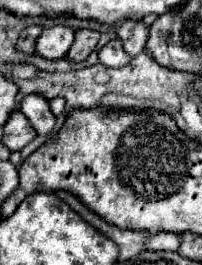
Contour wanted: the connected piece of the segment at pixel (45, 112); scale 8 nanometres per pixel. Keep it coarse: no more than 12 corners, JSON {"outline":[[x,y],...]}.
{"outline":[[29,94],[19,108],[37,134],[49,134],[55,116],[39,94]]}

